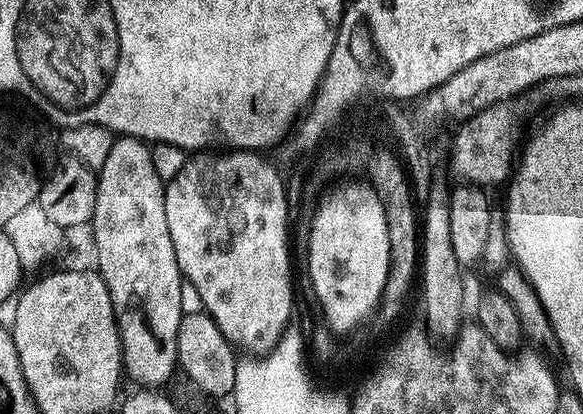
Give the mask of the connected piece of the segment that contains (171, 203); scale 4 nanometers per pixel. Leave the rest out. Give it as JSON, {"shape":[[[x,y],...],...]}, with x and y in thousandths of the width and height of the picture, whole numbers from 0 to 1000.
{"shape":[[[341,362],[322,374],[300,428],[285,437],[280,466],[283,469],[283,529],[290,536],[290,575],[297,575],[297,606],[304,614],[304,643],[314,657],[319,684],[345,710],[348,751],[372,778],[379,807],[386,807],[389,824],[412,853],[429,855],[443,865],[455,850],[465,848],[485,804],[492,800],[499,773],[499,696],[503,700],[501,601],[496,597],[496,524],[492,505],[492,457],[489,435],[479,428],[479,415],[437,362]]]}

